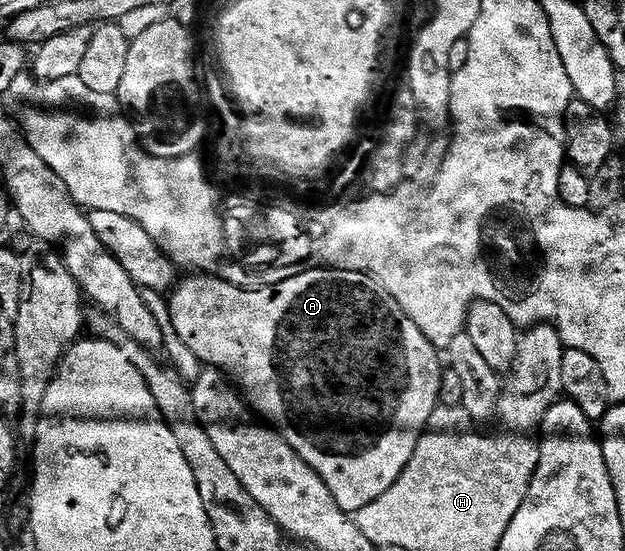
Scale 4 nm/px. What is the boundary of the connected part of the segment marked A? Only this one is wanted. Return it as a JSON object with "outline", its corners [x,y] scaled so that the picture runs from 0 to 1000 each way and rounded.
{"outline":[[[490,488],[477,503],[451,510],[437,521],[427,519],[410,526],[368,514],[363,506],[339,495],[307,495],[302,497],[307,499],[302,506],[290,505],[283,512],[267,548],[285,612],[315,644],[322,661],[357,673],[381,704],[398,740],[421,766],[446,782],[453,797],[474,817],[477,829],[483,829],[483,837],[490,837],[490,844],[496,844],[496,851],[502,851],[502,858],[509,858],[509,866],[522,873],[522,887],[534,895],[534,909],[541,909],[544,922],[568,931],[592,917],[592,909],[611,902],[611,895],[618,895],[618,887],[624,887],[624,880],[637,873],[643,851],[650,851],[667,800],[702,733],[707,644],[675,604],[675,597],[669,597],[669,590],[656,583],[656,575],[642,561],[637,546],[630,546],[630,539],[624,539],[619,525],[587,492],[504,490]]]}

